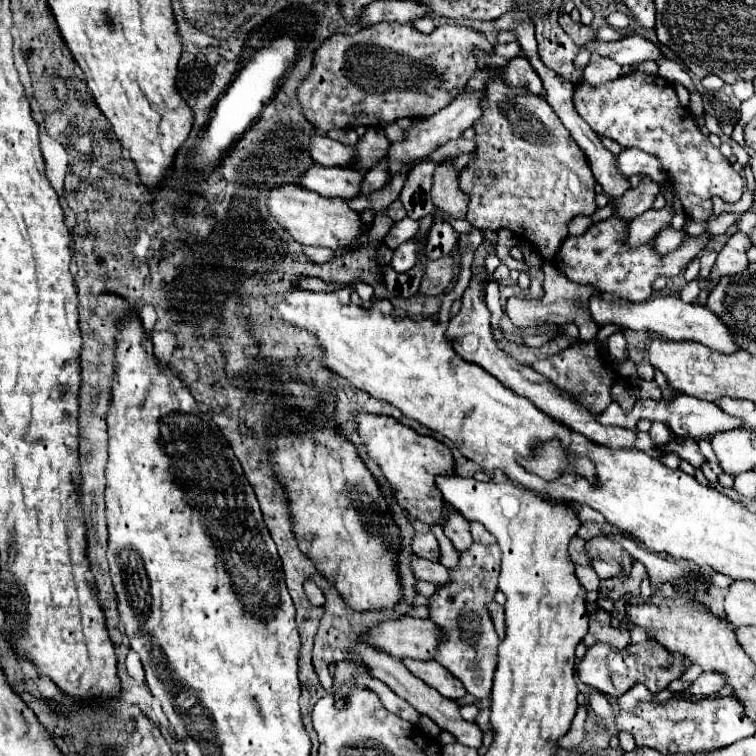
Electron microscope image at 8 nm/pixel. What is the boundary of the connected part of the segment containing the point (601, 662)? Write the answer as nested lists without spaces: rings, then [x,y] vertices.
[[[641,641],[637,645],[627,645],[625,649],[597,643],[591,649],[587,649],[585,657],[577,665],[577,675],[585,685],[591,685],[597,691],[615,699],[627,693],[635,683],[643,683],[651,693],[659,693],[671,681],[679,679],[683,671],[685,671],[683,657],[669,653],[665,647],[661,647],[655,641]]]

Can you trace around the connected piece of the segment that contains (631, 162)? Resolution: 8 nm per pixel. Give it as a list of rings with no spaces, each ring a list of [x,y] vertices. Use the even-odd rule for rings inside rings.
[[[623,149],[619,155],[617,155],[617,161],[615,161],[619,173],[623,177],[631,177],[631,175],[647,175],[651,177],[655,183],[659,185],[665,185],[665,173],[659,165],[659,161],[653,157],[653,155],[647,155],[643,153],[641,149]]]

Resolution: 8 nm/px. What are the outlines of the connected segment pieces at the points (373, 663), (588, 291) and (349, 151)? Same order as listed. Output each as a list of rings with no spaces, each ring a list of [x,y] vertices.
[[[369,645],[355,647],[355,655],[363,661],[363,665],[365,665],[367,671],[369,671],[369,675],[373,675],[375,679],[381,679],[383,683],[387,683],[401,699],[405,699],[407,703],[411,703],[421,715],[427,715],[431,721],[435,721],[443,731],[449,731],[461,745],[475,747],[475,749],[481,747],[481,739],[483,739],[481,729],[479,729],[475,723],[469,723],[469,721],[465,721],[465,719],[459,715],[459,703],[457,703],[457,701],[447,699],[447,697],[441,697],[439,691],[431,689],[431,687],[425,685],[421,679],[417,679],[413,673],[409,673],[401,661],[397,661],[397,659],[385,655],[385,653],[379,653],[379,651],[375,651],[373,647],[369,647]]]
[[[544,263],[542,270],[544,282],[547,282],[545,297],[543,299],[517,299],[517,297],[511,297],[506,304],[506,313],[511,319],[511,323],[517,325],[517,327],[535,327],[535,325],[545,325],[545,323],[555,323],[555,325],[575,323],[579,327],[579,339],[581,341],[593,341],[599,327],[591,321],[591,317],[587,313],[587,301],[589,301],[591,295],[595,295],[595,289],[571,283],[564,273],[561,273],[551,263]]]
[[[315,133],[309,141],[309,155],[319,165],[337,165],[347,167],[353,163],[353,147],[341,145],[329,137]]]

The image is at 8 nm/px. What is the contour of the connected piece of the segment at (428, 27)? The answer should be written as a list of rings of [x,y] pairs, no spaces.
[[[425,15],[425,17],[417,17],[417,19],[413,19],[411,21],[419,31],[423,31],[423,33],[431,33],[433,29],[435,29],[435,19],[431,17],[431,15]]]

